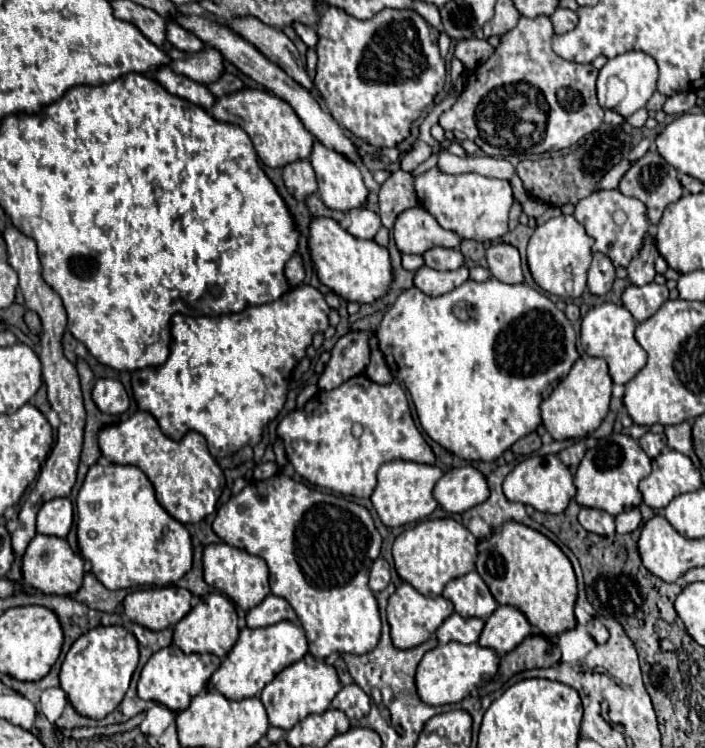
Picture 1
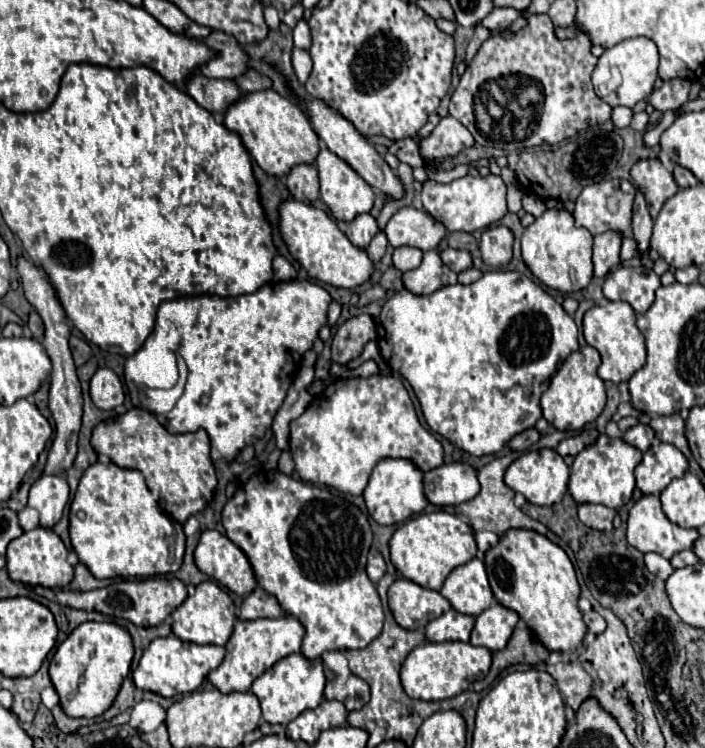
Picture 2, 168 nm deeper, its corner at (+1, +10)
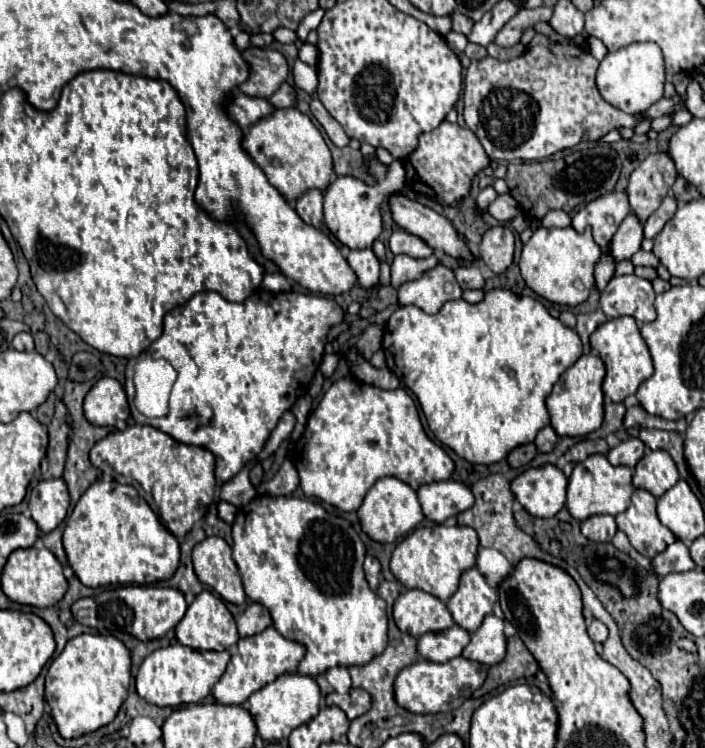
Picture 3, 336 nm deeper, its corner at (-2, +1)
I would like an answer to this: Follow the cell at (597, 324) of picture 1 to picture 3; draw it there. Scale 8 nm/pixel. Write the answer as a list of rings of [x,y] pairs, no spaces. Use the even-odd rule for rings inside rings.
[[[619,316],[603,322],[593,334],[591,334],[591,348],[597,350],[599,358],[607,366],[607,376],[603,380],[603,392],[613,402],[623,402],[629,394],[635,394],[639,384],[647,380],[653,374],[653,362],[647,350],[645,340],[639,334],[637,322],[631,316]]]

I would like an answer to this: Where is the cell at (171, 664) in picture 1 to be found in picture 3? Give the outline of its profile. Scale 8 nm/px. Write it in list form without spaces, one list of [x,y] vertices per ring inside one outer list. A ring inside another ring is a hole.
[[[171,644],[151,652],[134,679],[137,694],[155,706],[183,706],[189,702],[201,702],[223,676],[229,662],[229,652],[201,652],[183,644]]]

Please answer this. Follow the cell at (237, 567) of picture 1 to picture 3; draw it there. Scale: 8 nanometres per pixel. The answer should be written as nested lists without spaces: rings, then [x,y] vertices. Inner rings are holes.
[[[211,536],[211,538],[205,538],[203,542],[199,542],[193,548],[193,566],[195,566],[197,578],[201,582],[209,584],[225,602],[243,604],[247,600],[247,594],[245,594],[245,588],[243,588],[243,580],[241,580],[239,568],[235,564],[233,556],[231,556],[231,546],[223,538]]]

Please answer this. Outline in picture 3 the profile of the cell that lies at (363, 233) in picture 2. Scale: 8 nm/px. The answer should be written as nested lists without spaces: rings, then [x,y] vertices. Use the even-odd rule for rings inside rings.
[[[371,248],[351,250],[347,262],[357,274],[357,284],[363,288],[373,288],[379,282],[379,260]]]

